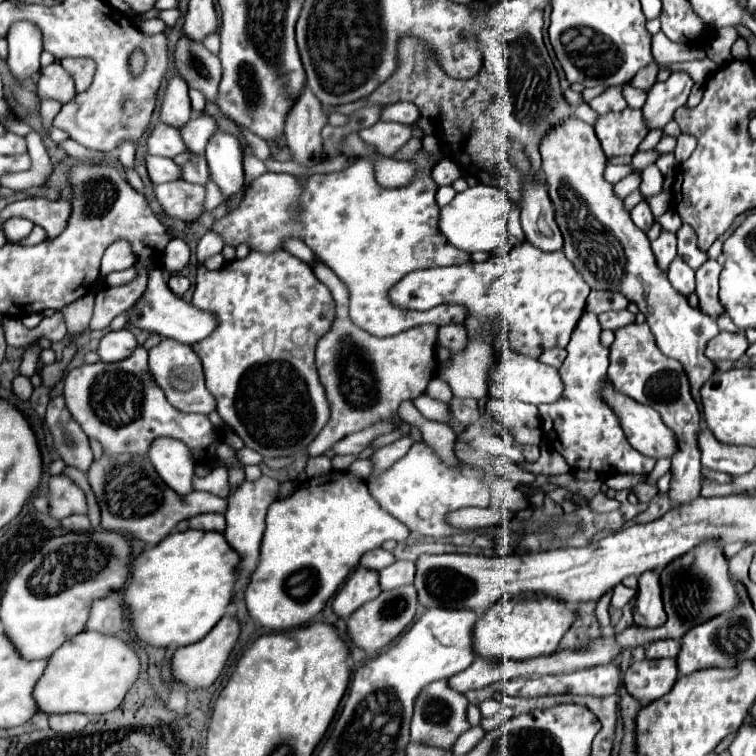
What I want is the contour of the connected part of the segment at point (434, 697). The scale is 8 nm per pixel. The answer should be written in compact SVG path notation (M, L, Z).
M448 680L430 682L414 702L414 716L412 716L412 728L410 728L412 742L450 748L456 742L456 738L470 728L470 724L466 722L466 708L468 708L466 696L456 690L450 690Z

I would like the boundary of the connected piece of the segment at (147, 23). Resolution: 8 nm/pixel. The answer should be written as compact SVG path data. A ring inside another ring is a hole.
M152 18L152 20L144 20L138 28L142 34L158 34L166 28L166 24L160 18Z

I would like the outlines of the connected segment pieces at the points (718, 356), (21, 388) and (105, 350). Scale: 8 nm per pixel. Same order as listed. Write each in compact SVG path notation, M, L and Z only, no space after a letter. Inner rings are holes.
M720 332L718 336L714 336L708 344L706 344L706 358L710 358L712 362L716 360L738 360L746 354L748 342L744 332L738 334L730 334L730 332Z
M16 376L12 380L12 392L20 398L20 400L28 400L32 396L32 384L28 378L24 376Z
M122 328L118 332L108 332L100 340L98 354L100 354L102 362L120 362L120 360L128 358L136 350L136 346L138 346L138 342L136 342L134 334L126 328Z

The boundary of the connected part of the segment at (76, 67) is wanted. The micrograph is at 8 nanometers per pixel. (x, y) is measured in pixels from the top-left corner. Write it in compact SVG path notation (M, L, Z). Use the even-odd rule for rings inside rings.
M64 58L60 64L74 78L78 92L84 92L92 84L92 78L96 72L96 64L92 60L88 60L88 58Z

